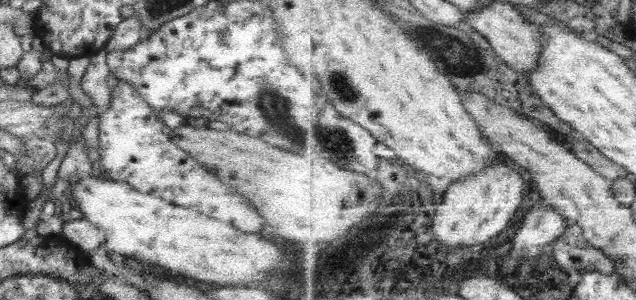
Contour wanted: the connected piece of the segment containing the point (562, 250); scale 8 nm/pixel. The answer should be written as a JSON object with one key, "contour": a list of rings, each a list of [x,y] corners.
{"contour":[[[570,224],[551,244],[549,252],[555,264],[565,272],[574,268],[578,272],[598,271],[613,275],[618,270],[615,260],[587,241],[579,224]]]}

